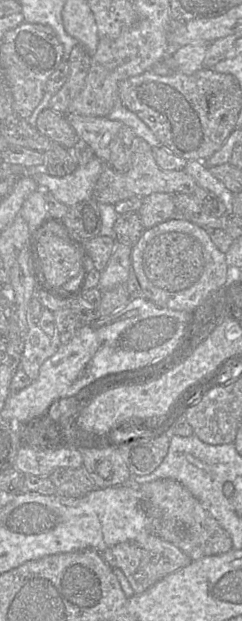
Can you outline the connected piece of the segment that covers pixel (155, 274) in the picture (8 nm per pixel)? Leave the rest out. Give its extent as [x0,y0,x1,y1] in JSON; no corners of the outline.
[143,232,204,292]

